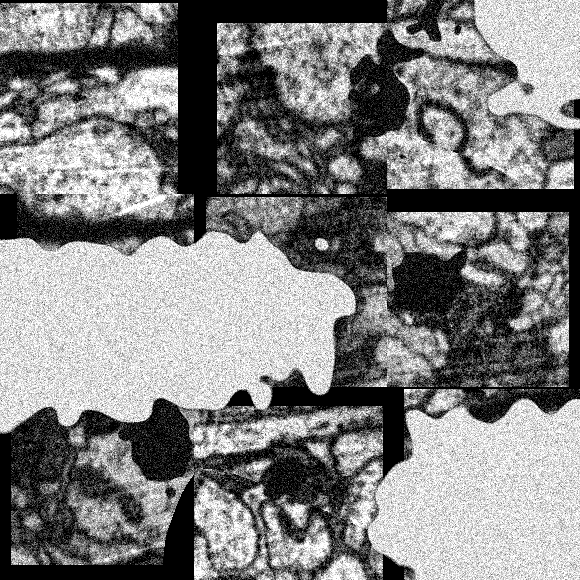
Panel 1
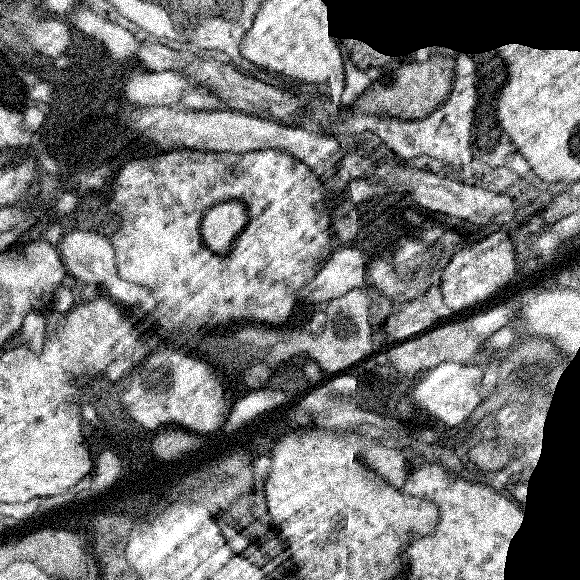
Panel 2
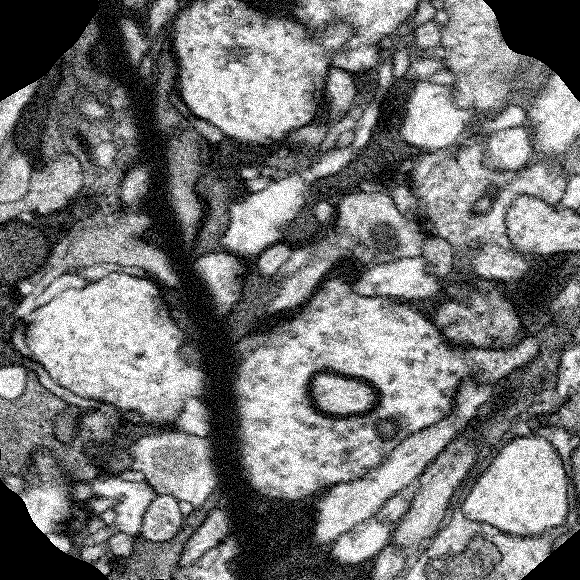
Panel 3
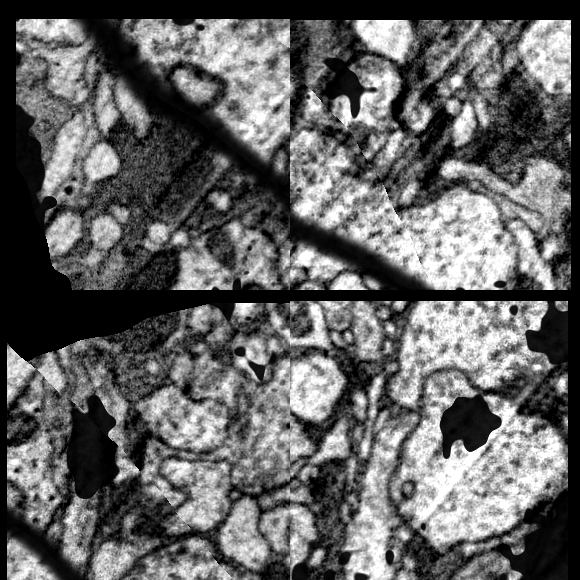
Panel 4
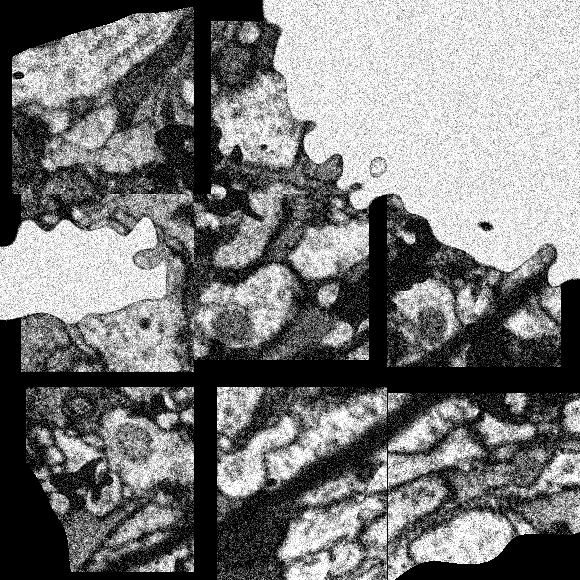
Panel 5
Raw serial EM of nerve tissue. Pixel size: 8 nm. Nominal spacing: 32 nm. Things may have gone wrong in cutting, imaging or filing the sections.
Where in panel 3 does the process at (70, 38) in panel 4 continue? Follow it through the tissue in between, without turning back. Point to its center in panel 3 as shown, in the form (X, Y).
(521, 491)

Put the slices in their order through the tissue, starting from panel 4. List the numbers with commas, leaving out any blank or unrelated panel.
4, 1, 2, 5, 3

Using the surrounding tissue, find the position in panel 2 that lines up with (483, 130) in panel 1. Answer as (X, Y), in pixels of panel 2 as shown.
(182, 218)

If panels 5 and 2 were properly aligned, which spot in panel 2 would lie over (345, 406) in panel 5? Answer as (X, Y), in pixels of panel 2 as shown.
(208, 311)

